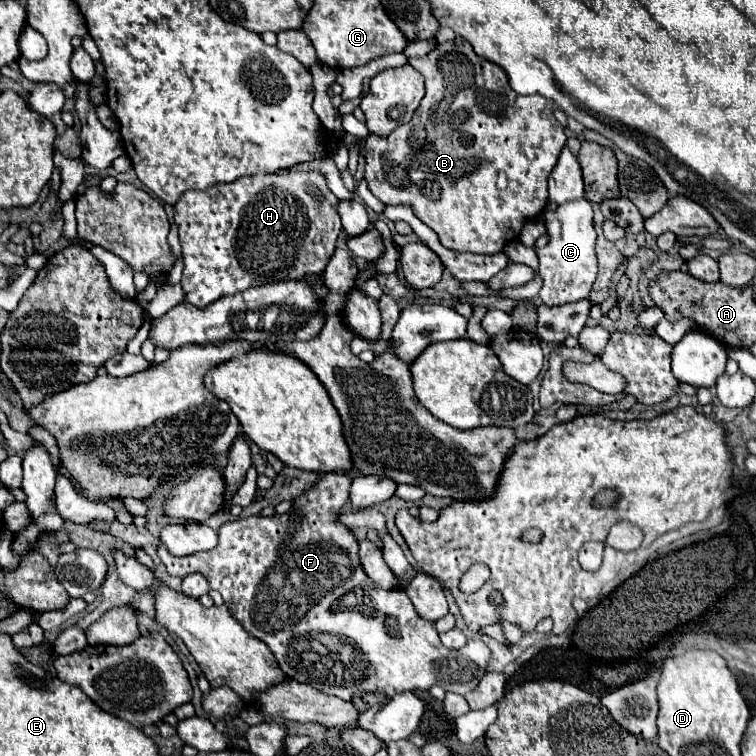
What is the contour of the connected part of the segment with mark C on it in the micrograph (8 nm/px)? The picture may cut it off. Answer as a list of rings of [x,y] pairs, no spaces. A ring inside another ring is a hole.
[[[572,201],[570,205],[562,205],[556,211],[544,213],[544,223],[548,229],[548,245],[538,251],[540,269],[538,275],[544,281],[540,299],[546,305],[572,303],[590,295],[596,277],[598,277],[598,257],[594,251],[596,231],[592,227],[592,205],[582,201]]]

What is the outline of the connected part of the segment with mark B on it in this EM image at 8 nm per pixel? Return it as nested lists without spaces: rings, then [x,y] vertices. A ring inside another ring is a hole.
[[[462,37],[438,43],[426,57],[414,57],[410,65],[424,75],[426,95],[414,117],[394,129],[394,133],[384,139],[378,135],[366,137],[364,177],[368,187],[384,205],[412,207],[416,217],[438,233],[444,247],[494,255],[506,243],[518,239],[528,221],[536,221],[544,213],[548,205],[548,175],[566,145],[564,127],[552,115],[550,99],[516,95],[508,85],[506,73],[478,57]]]

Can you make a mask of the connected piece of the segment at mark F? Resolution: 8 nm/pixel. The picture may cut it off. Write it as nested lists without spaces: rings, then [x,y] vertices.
[[[324,473],[320,479],[292,499],[292,509],[274,517],[246,517],[228,521],[220,527],[220,541],[212,551],[176,557],[158,545],[158,557],[170,575],[186,577],[194,571],[208,577],[212,589],[220,591],[230,613],[242,627],[264,641],[276,657],[286,677],[312,685],[314,689],[352,701],[364,693],[382,693],[394,697],[400,691],[428,689],[440,685],[446,691],[464,695],[478,685],[486,673],[490,651],[480,639],[468,641],[460,651],[444,649],[434,623],[424,621],[414,611],[404,591],[378,589],[364,573],[358,561],[358,541],[340,521],[340,509],[348,501],[350,477],[344,473]]]

